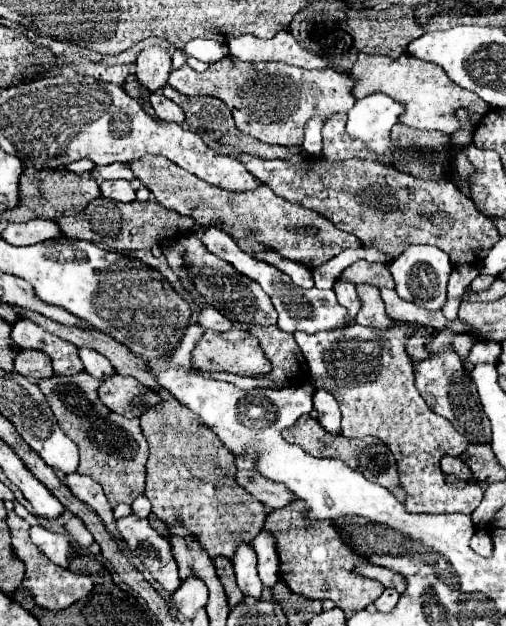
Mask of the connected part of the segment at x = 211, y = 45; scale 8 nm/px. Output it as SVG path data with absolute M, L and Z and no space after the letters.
M193 39L183 49L187 55L193 55L195 59L201 59L205 63L215 63L221 57L229 55L229 49L225 45L213 41L213 39Z

